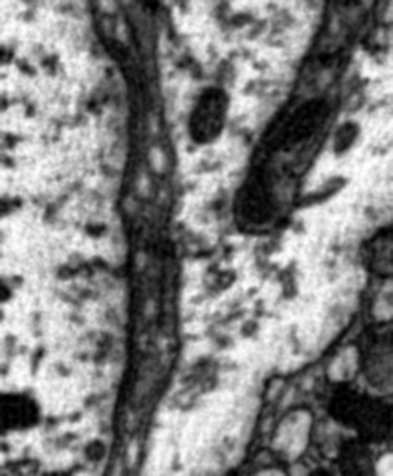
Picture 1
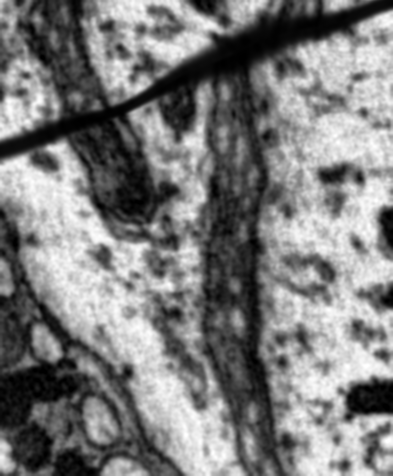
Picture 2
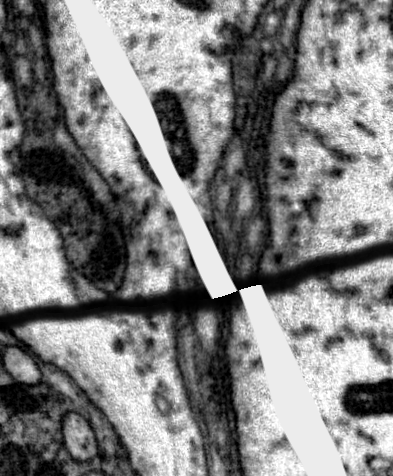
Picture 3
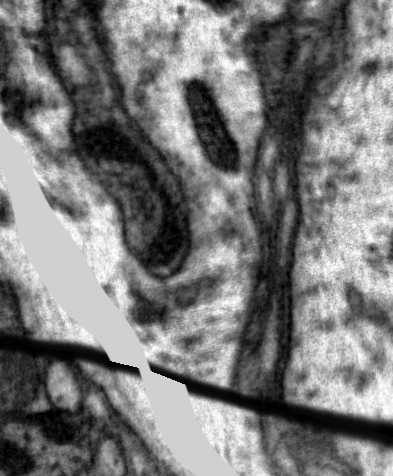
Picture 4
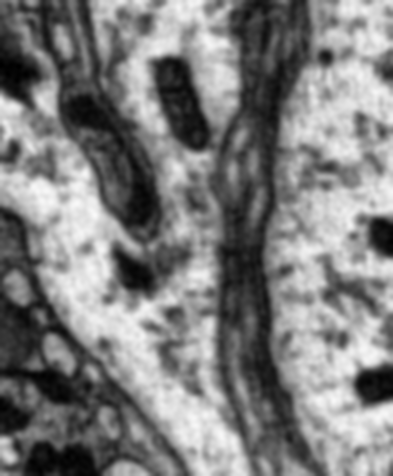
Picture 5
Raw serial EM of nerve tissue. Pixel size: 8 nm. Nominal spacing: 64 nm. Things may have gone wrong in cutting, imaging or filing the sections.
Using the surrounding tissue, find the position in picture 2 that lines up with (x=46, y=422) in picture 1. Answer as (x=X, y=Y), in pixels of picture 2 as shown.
(x=341, y=413)

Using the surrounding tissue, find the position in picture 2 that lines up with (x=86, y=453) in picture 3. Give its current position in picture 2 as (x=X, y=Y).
(x=110, y=436)

